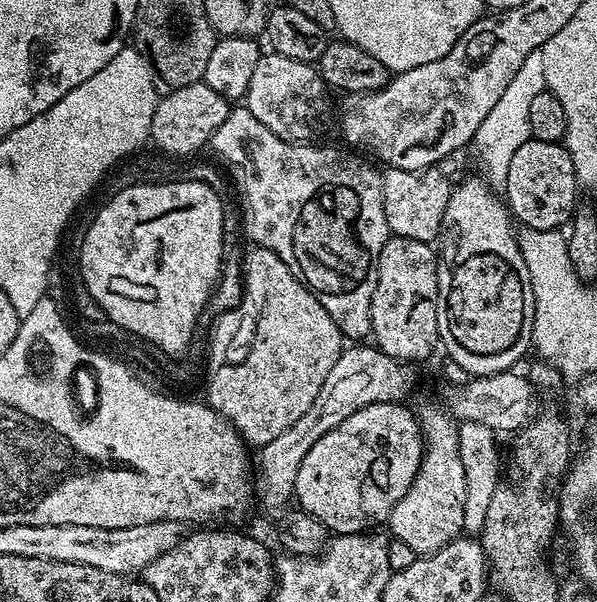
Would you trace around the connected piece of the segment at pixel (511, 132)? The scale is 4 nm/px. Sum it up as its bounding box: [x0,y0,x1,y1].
[474,50,549,181]

